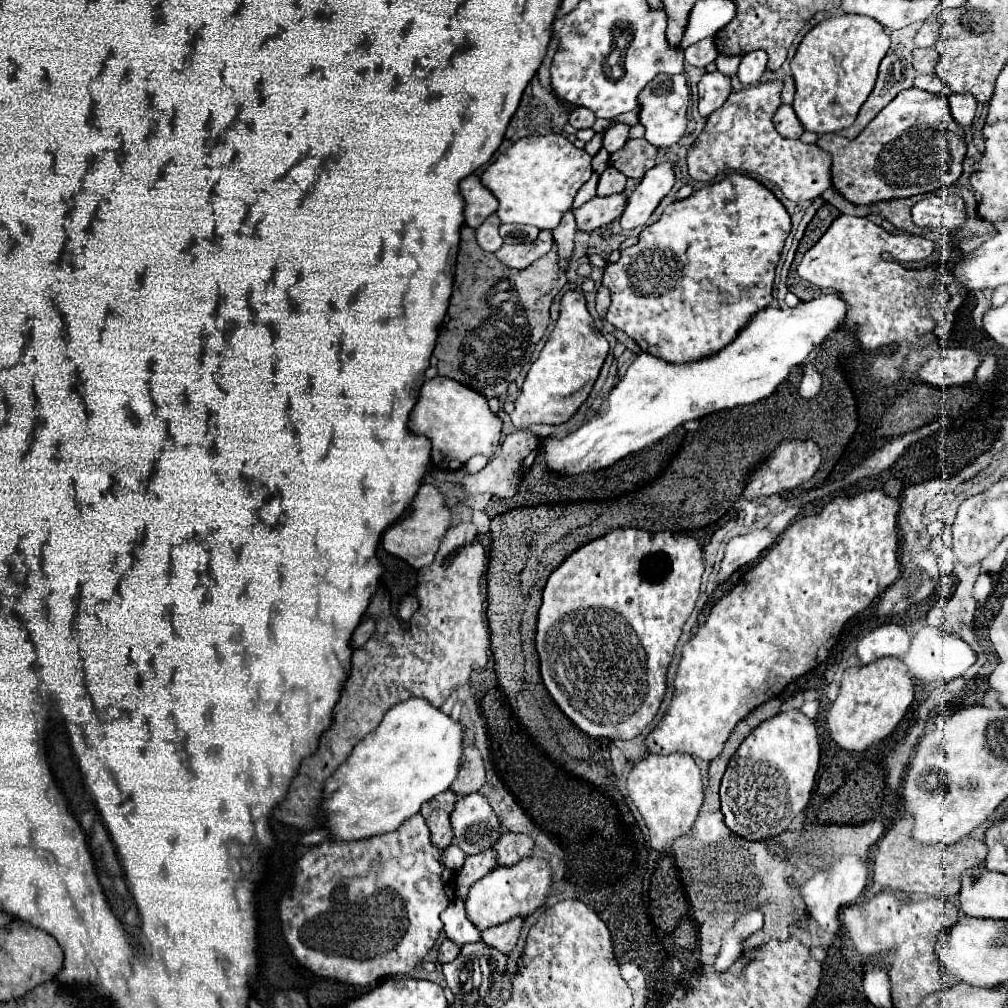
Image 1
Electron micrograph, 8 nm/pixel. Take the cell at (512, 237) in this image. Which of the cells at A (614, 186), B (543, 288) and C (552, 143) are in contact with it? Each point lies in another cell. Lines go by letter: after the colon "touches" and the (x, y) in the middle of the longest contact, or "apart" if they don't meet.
A: apart
B: apart
C: touches (523, 223)

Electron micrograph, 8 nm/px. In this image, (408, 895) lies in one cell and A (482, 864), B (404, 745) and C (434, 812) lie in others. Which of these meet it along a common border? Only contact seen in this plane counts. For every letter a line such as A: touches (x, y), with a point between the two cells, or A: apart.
A: touches (455, 884)
B: touches (375, 835)
C: touches (430, 832)

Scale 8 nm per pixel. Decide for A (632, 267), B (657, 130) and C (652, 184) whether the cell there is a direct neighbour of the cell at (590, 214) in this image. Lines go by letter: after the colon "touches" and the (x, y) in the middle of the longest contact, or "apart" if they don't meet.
A: apart
B: apart
C: touches (624, 208)

